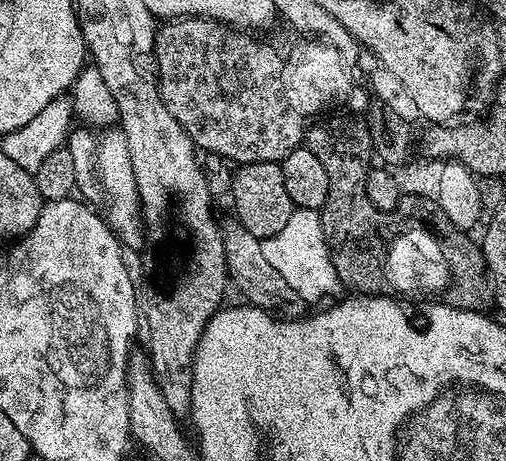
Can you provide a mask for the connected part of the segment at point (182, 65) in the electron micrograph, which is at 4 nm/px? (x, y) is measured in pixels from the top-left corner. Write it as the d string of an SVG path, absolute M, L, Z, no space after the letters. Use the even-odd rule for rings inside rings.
M182 16L169 19L161 23L156 30L156 82L160 86L160 97L170 110L174 118L178 118L180 125L186 130L186 134L192 139L201 153L213 152L216 156L221 156L224 160L233 160L233 165L253 164L254 162L281 161L286 154L290 154L296 148L301 147L306 136L305 121L291 109L284 93L286 77L286 60L283 55L279 56L268 44L263 44L260 40L255 40L255 35L239 28L233 28L227 24L221 24L219 20L214 20L206 16Z

